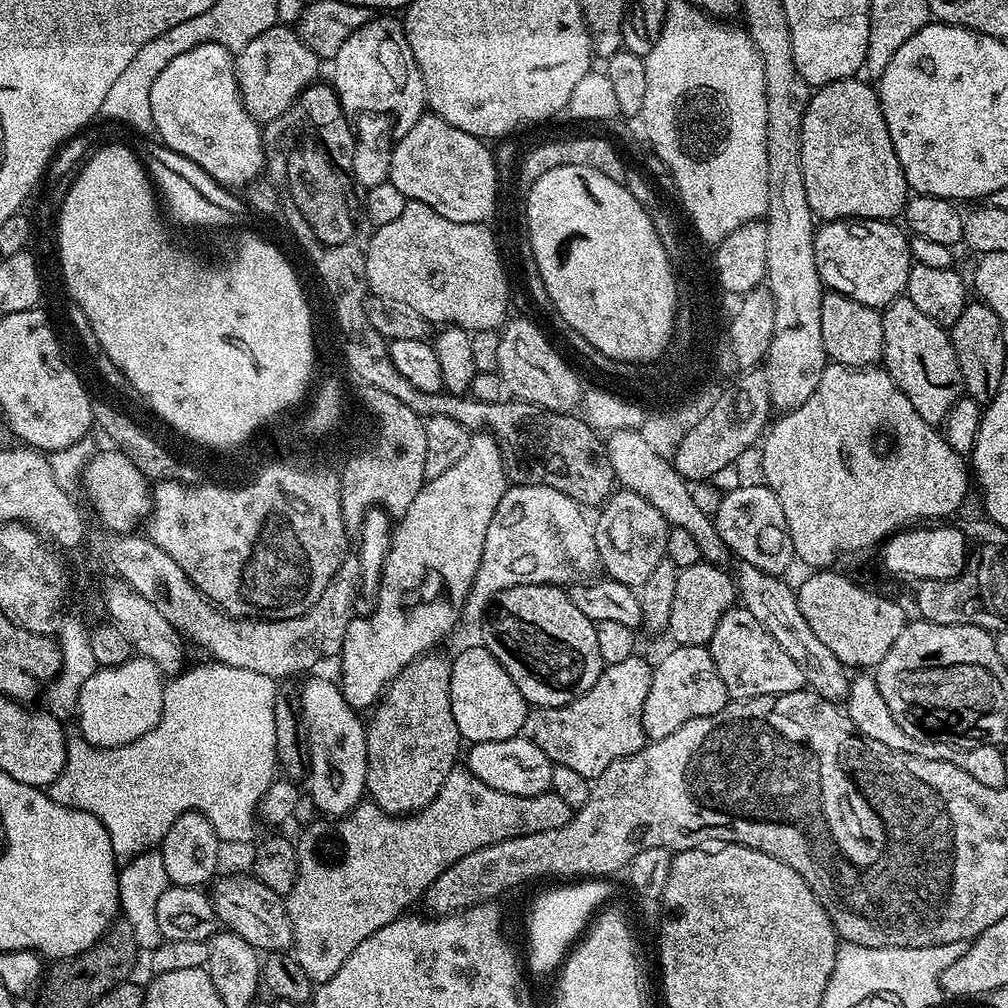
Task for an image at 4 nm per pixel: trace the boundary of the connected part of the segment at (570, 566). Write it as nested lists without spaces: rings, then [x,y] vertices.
[[[517,484],[507,488],[502,502],[498,502],[498,510],[494,510],[494,518],[490,518],[490,530],[486,530],[486,546],[482,546],[482,562],[464,603],[464,610],[460,613],[460,624],[479,625],[495,596],[502,590],[519,584],[569,586],[591,581],[601,571],[600,555],[594,542],[593,525],[584,517],[584,512],[585,509],[576,501],[550,486]]]

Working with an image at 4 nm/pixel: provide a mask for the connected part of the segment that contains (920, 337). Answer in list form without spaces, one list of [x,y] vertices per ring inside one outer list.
[[[901,298],[890,302],[882,312],[882,330],[884,331],[884,355],[882,357],[882,367],[888,373],[888,377],[896,383],[910,398],[910,406],[918,410],[922,417],[922,422],[933,426],[943,425],[944,419],[950,414],[950,410],[965,395],[964,383],[962,382],[962,370],[958,370],[958,358],[954,354],[952,337],[934,318],[926,318],[914,302],[906,298]]]

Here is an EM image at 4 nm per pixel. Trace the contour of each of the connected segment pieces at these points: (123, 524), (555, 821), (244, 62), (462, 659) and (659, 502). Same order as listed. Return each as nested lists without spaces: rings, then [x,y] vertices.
[[[117,450],[97,451],[85,465],[82,486],[90,503],[96,507],[96,516],[112,534],[128,534],[145,523],[152,510],[150,481],[144,477],[126,454]]]
[[[453,770],[446,778],[442,790],[438,790],[438,794],[420,812],[413,812],[407,816],[388,816],[377,804],[361,802],[343,818],[320,818],[317,824],[310,825],[301,834],[300,840],[297,839],[295,841],[296,853],[298,854],[298,874],[291,892],[286,897],[289,920],[293,928],[292,948],[294,949],[295,960],[301,964],[302,970],[306,972],[307,978],[312,981],[313,985],[319,986],[324,984],[330,978],[334,978],[334,974],[338,974],[342,962],[346,962],[346,958],[350,958],[350,954],[354,954],[356,947],[362,942],[366,942],[366,938],[370,938],[370,934],[382,930],[382,926],[399,920],[401,916],[405,915],[411,909],[408,907],[415,900],[417,903],[423,897],[426,889],[434,882],[434,878],[438,878],[438,874],[442,874],[442,870],[446,870],[454,862],[458,862],[458,858],[462,858],[482,846],[490,846],[491,844],[502,842],[506,838],[538,834],[538,830],[554,830],[555,828],[566,826],[568,819],[572,817],[573,811],[572,807],[566,802],[562,802],[562,798],[555,796],[551,790],[537,796],[515,796],[514,794],[506,794],[502,790],[494,790],[490,786],[486,786],[486,782],[482,782],[472,772]]]
[[[277,22],[270,30],[262,30],[254,42],[239,49],[234,56],[236,81],[240,87],[240,98],[248,113],[258,122],[278,118],[302,95],[311,84],[317,83],[322,67],[320,57],[306,46],[295,27],[287,28]]]
[[[487,650],[480,652],[460,652],[451,657],[450,663],[450,710],[454,710],[454,722],[458,722],[458,730],[465,741],[472,744],[482,742],[498,742],[506,738],[514,738],[521,735],[524,730],[524,723],[530,711],[530,705],[524,696],[514,686],[514,678],[502,670],[498,658]]]
[[[637,430],[611,432],[607,435],[605,452],[615,481],[623,489],[650,502],[671,527],[689,530],[705,563],[725,565],[730,553],[718,534],[713,517],[703,514],[695,505],[689,483],[679,474],[673,463],[667,457],[665,459],[642,435],[644,434]]]

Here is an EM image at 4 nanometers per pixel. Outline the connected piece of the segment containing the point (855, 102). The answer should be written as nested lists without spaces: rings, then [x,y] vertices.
[[[860,79],[819,85],[802,118],[802,178],[806,182],[806,198],[813,217],[824,222],[895,221],[910,199],[898,154],[894,154],[894,142],[890,142],[890,130],[886,130],[886,118],[882,118],[880,93],[867,79]]]

